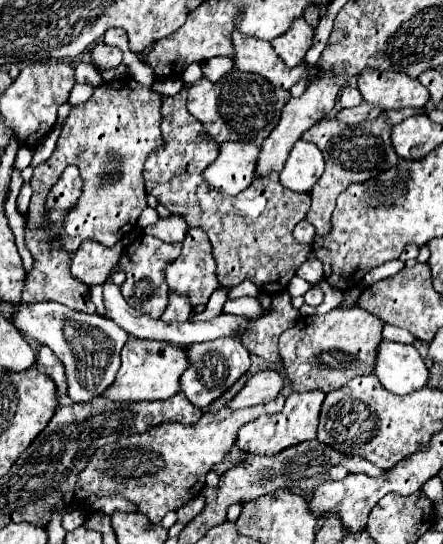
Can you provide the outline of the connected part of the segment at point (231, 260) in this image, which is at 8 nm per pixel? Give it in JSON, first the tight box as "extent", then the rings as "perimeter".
{"extent":[144,91,312,295],"perimeter":[[[186,91],[178,93],[178,101],[162,103],[162,139],[164,145],[150,153],[144,163],[146,191],[154,195],[168,211],[182,215],[190,227],[200,227],[210,243],[216,259],[218,283],[226,289],[250,279],[266,295],[286,291],[298,265],[308,261],[312,247],[292,237],[298,221],[310,209],[308,193],[292,193],[282,187],[278,173],[258,177],[246,191],[224,195],[214,189],[202,189],[202,171],[216,161],[220,145],[204,131],[186,109]]]}

